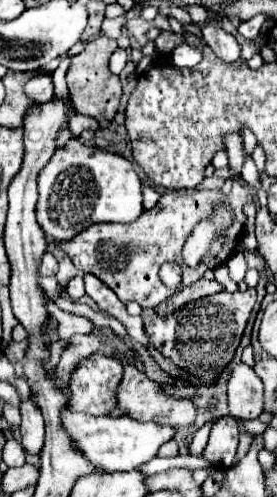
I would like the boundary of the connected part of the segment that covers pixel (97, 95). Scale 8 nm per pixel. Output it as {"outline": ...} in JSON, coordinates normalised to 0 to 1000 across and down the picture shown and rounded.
{"outline":[[[354,74],[339,82],[310,87],[296,107],[253,115],[253,139],[238,147],[245,179],[260,187],[274,223],[339,235],[361,247],[361,256],[383,256],[412,239],[426,207],[433,207],[433,191],[440,191],[433,155],[397,147],[397,139],[390,139],[390,119],[419,95],[426,95],[419,82],[390,78],[390,74]]]}

